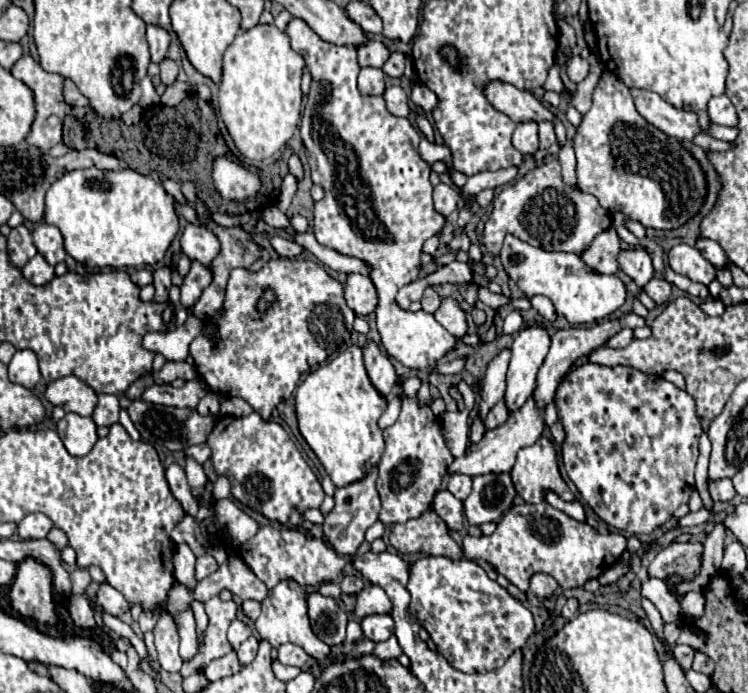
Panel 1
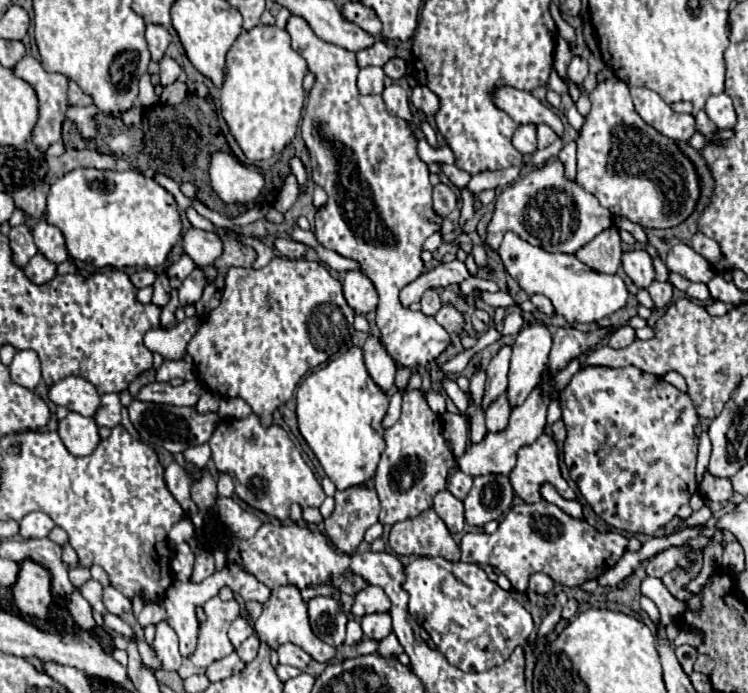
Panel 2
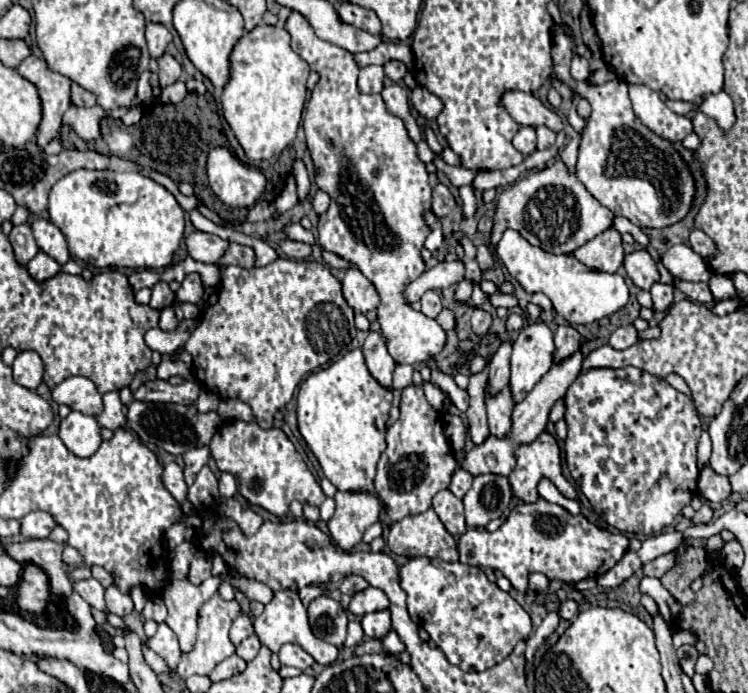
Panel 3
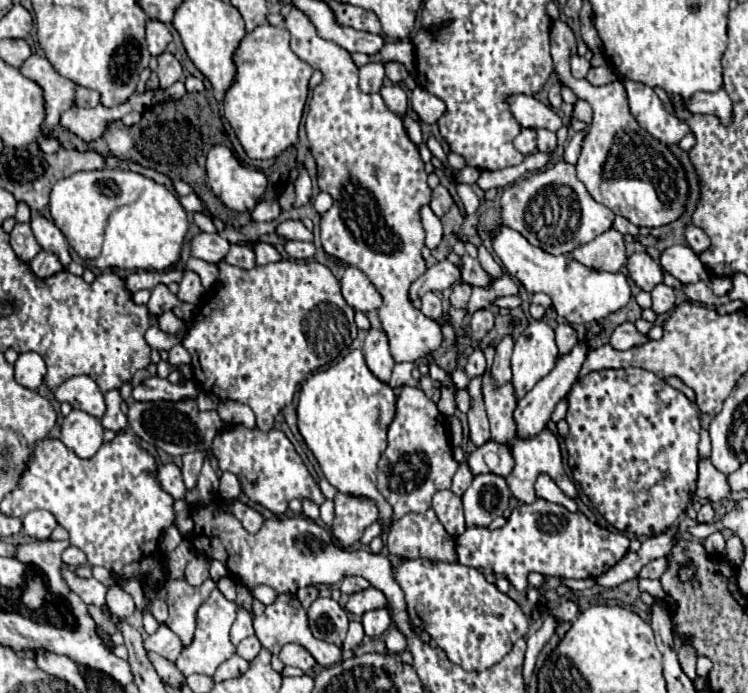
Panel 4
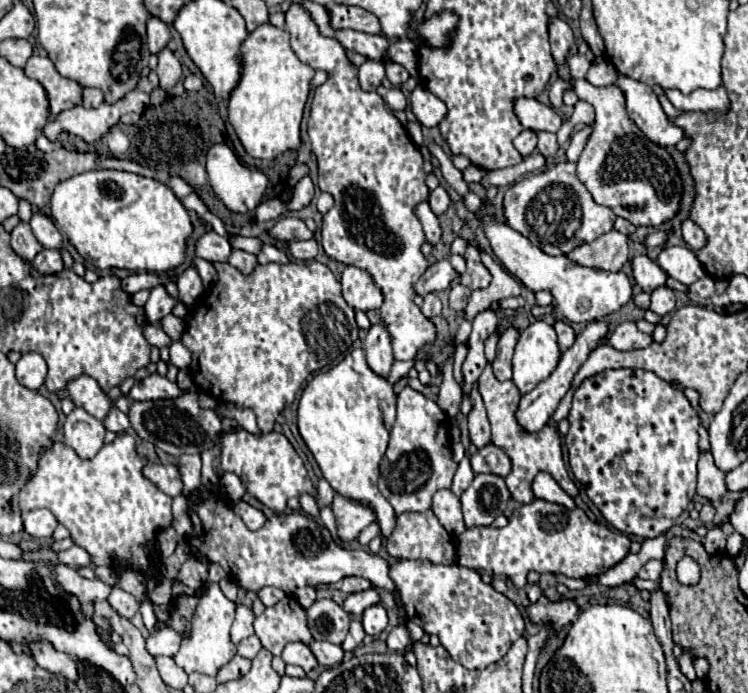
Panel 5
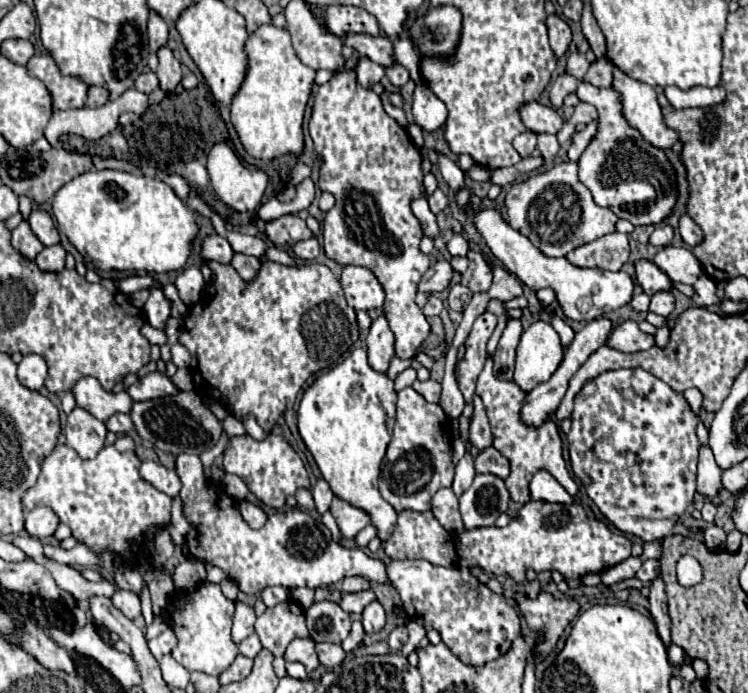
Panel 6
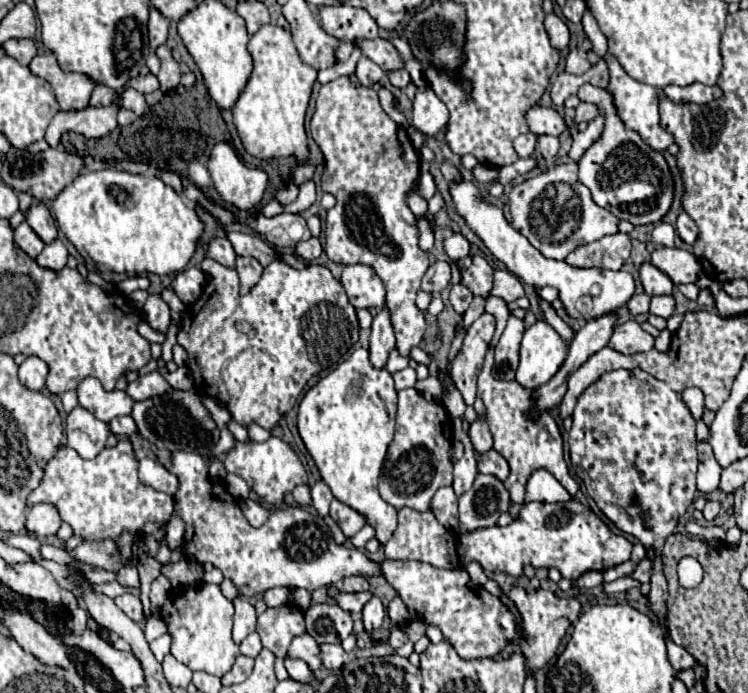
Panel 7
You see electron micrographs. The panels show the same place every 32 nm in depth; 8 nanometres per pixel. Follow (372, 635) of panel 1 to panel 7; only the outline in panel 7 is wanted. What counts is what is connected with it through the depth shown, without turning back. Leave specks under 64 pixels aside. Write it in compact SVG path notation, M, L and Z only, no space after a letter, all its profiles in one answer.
M376 596L364 606L362 614L364 614L364 628L366 628L368 632L378 630L378 628L384 624L384 618L386 618L384 606L382 606L380 598L376 598Z

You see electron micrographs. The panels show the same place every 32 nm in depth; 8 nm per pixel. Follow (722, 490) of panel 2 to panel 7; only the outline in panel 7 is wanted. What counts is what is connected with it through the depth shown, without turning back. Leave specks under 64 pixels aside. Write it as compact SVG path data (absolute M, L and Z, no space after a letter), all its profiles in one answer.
M698 442L698 490L702 494L710 494L718 490L720 484L720 464L716 464L716 458L712 454L712 448L708 442Z

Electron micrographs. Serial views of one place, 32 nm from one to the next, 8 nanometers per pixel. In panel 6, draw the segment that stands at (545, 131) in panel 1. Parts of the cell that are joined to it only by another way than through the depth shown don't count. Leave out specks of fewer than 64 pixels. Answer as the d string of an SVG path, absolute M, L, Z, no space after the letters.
M538 134L538 150L546 160L554 158L558 148L560 146L558 146L558 140L556 140L554 134Z

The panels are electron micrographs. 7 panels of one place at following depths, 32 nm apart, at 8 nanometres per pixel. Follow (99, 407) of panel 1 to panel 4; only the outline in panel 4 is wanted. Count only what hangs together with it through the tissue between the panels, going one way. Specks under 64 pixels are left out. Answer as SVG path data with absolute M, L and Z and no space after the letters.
M119 389L106 392L106 394L104 394L104 400L106 400L106 412L104 412L104 416L100 418L100 424L102 424L106 430L114 430L114 432L126 430L126 428L128 428L128 418L126 418L126 416L122 414L122 410L120 410L122 398Z

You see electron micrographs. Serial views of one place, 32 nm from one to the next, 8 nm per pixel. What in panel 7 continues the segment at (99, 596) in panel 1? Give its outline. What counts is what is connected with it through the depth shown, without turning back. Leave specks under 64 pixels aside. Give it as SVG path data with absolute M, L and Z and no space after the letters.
M120 594L120 596L116 596L114 598L114 602L116 602L116 606L128 616L128 618L132 618L132 620L142 620L144 618L144 612L142 612L142 602L140 602L140 598L138 596L134 596L134 594Z

